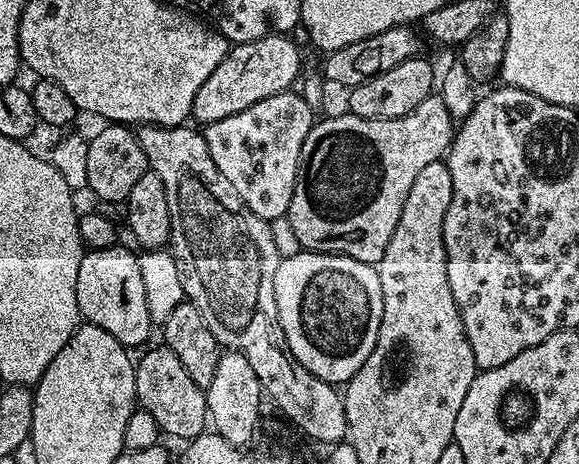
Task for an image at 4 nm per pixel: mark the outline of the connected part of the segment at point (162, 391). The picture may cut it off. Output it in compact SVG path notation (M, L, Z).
M153 347L146 349L151 351L143 350L143 355L136 359L134 393L137 406L156 417L156 425L163 436L171 435L174 439L182 439L181 441L194 439L208 427L206 392L196 385L196 381L192 381L192 377L188 377L184 365L180 365L180 357L176 357L170 347Z

